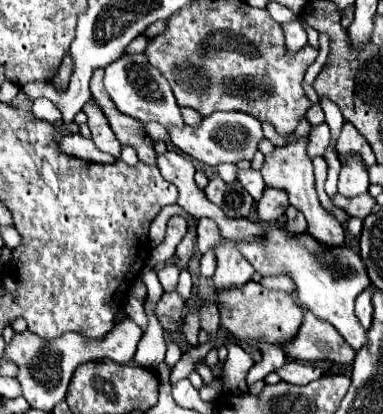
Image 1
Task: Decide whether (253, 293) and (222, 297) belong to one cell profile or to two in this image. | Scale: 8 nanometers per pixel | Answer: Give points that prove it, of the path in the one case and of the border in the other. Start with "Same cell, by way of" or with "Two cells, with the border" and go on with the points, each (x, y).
Same cell, by way of (240, 299)

